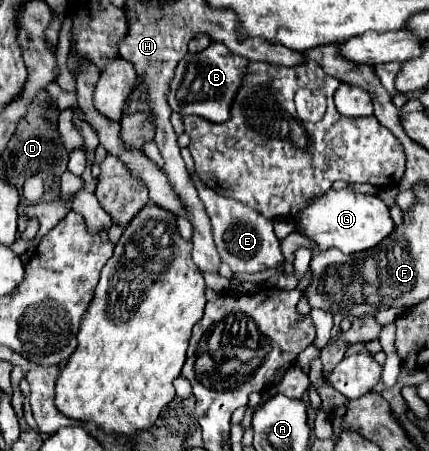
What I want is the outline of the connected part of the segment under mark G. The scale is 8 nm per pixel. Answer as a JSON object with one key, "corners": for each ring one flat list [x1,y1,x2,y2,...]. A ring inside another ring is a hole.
{"corners":[[351,188,327,190,325,194,317,196,317,200,305,204,299,212,297,226,301,236,309,238,317,250,323,252,329,248,337,248,343,254,369,250,393,232,393,220,389,216,387,204,379,196,359,194]]}

